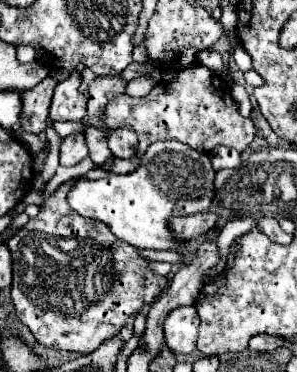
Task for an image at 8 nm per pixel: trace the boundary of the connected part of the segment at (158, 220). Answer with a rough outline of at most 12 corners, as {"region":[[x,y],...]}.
{"region":[[155,141],[133,173],[67,201],[139,249],[185,253],[171,219],[209,211],[209,155]]}

